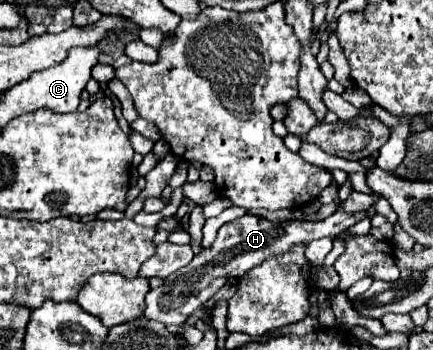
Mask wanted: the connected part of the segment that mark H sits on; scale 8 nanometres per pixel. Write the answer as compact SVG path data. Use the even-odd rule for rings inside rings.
M367 210L361 212L335 212L329 218L321 222L311 222L311 220L283 220L283 222L271 222L267 218L255 216L255 214L245 214L233 222L227 222L219 228L219 234L215 238L215 244L211 248L203 248L187 266L181 270L173 272L171 276L165 278L165 284L159 288L153 288L147 298L145 298L145 316L149 320L163 322L165 326L175 326L179 328L193 310L203 306L209 298L215 296L215 292L227 284L227 278L241 278L247 274L253 266L259 266L271 256L279 256L289 252L293 244L309 244L317 238L323 236L337 236L339 232L351 228L359 220L369 218Z

